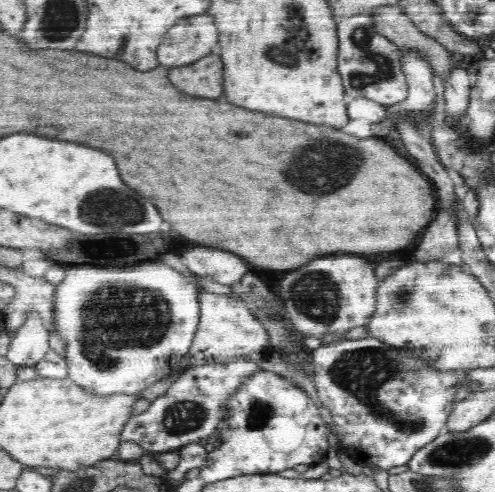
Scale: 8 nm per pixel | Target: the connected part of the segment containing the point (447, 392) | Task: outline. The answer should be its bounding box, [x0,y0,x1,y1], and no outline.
[310,338,475,470]

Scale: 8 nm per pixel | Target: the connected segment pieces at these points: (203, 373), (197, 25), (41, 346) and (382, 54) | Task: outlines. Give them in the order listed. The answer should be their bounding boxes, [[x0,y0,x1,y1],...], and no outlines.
[[121,357,262,455],[158,14,218,68],[6,314,50,367],[337,11,408,107]]

